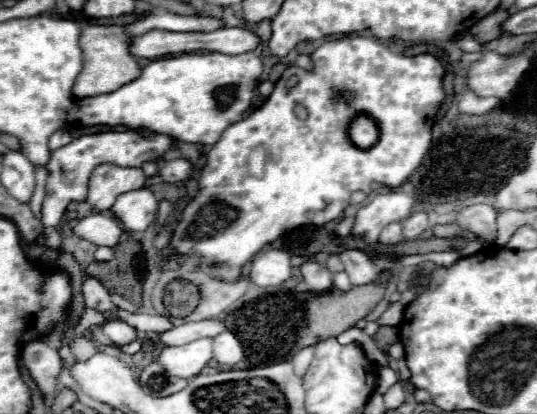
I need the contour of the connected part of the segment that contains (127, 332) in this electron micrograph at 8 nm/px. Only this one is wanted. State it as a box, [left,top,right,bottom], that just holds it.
[102,320,138,346]

